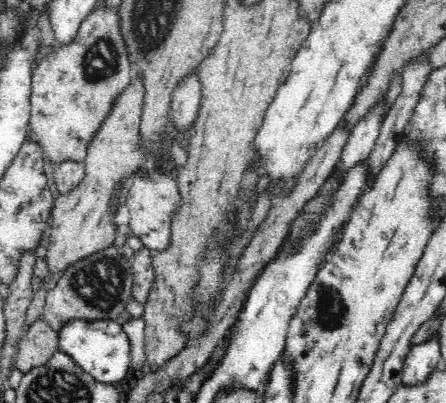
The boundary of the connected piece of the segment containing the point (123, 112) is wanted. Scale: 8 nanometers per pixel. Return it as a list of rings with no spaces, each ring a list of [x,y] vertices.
[[[133,79],[108,120],[93,138],[84,160],[85,172],[82,180],[70,186],[68,190],[59,190],[51,210],[52,224],[46,246],[46,264],[52,276],[64,274],[70,266],[113,246],[116,226],[111,224],[110,217],[107,216],[108,200],[118,178],[128,171],[137,171],[137,163],[141,156],[135,148],[135,143],[138,142],[142,111],[143,88],[139,80]]]

